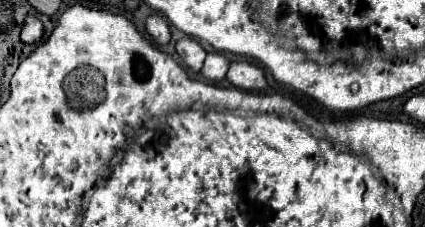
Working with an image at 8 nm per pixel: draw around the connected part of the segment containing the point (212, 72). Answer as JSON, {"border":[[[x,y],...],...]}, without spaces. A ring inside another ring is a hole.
{"border":[[[208,53],[206,61],[204,61],[204,67],[202,67],[200,73],[208,81],[222,81],[226,77],[228,65],[230,65],[230,61],[224,55],[220,55],[220,53]]]}

